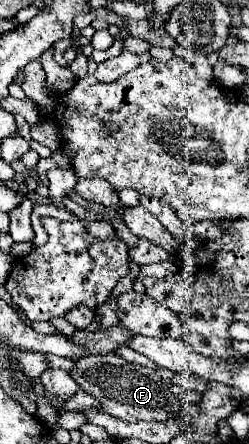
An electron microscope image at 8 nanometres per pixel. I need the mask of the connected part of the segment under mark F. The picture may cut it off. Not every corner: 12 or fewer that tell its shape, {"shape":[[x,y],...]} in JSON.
{"shape":[[119,355],[75,361],[73,381],[119,419],[165,421],[179,399]]}

